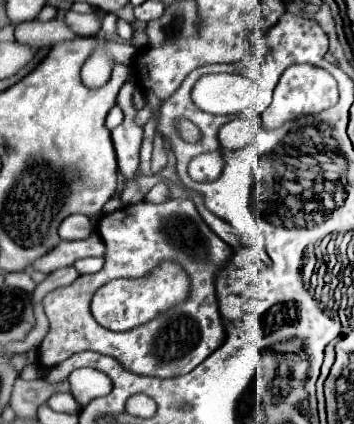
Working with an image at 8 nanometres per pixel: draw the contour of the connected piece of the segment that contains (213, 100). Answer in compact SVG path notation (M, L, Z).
M205 75L193 87L193 103L211 115L237 115L251 103L237 103L237 91L241 87L255 87L251 79L241 75Z

